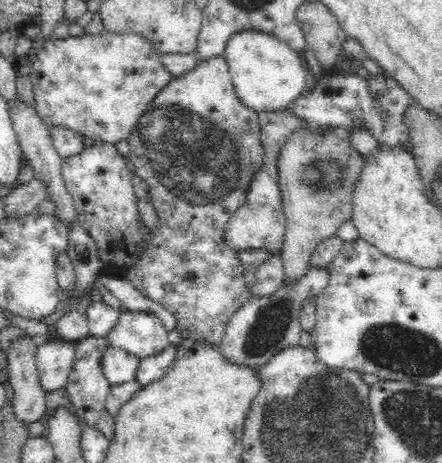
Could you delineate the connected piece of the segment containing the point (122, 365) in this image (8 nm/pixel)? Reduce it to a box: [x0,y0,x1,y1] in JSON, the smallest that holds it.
[100,347,139,384]

